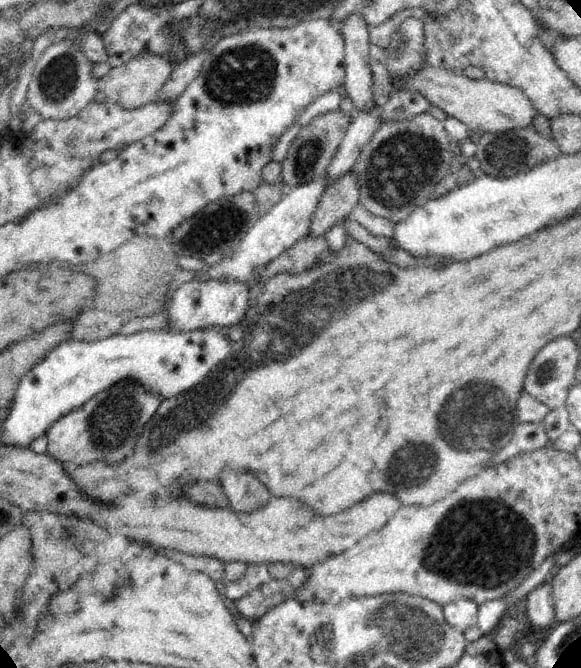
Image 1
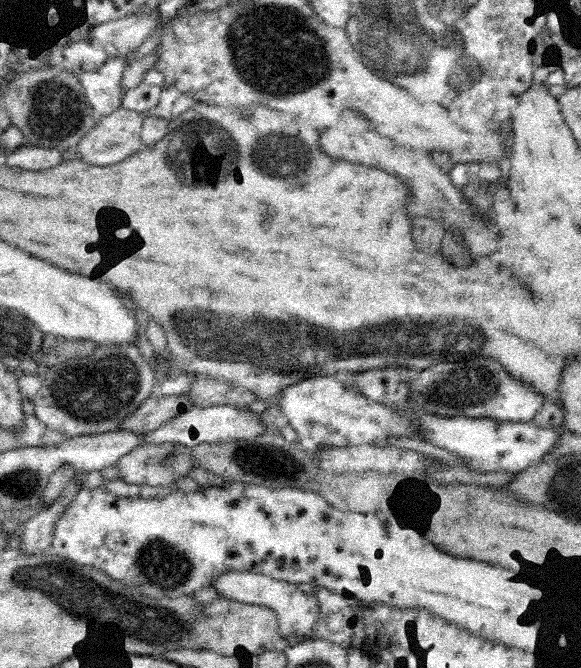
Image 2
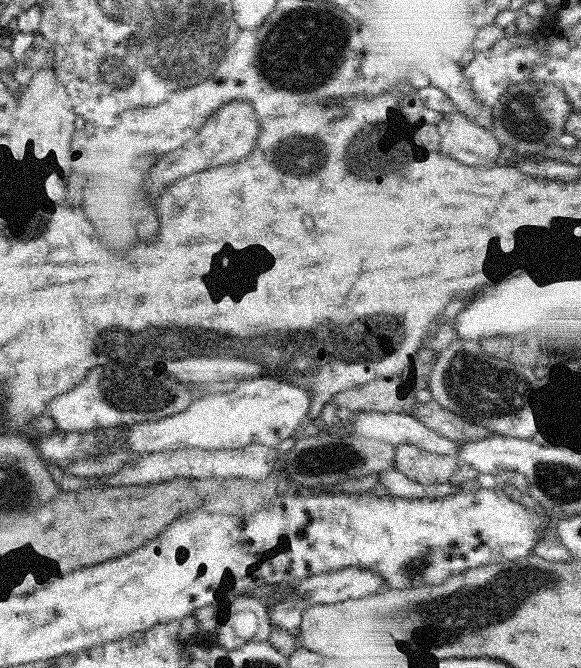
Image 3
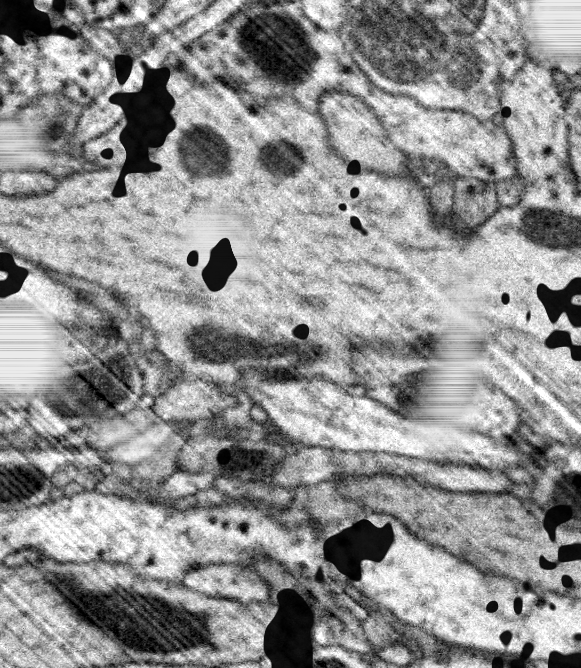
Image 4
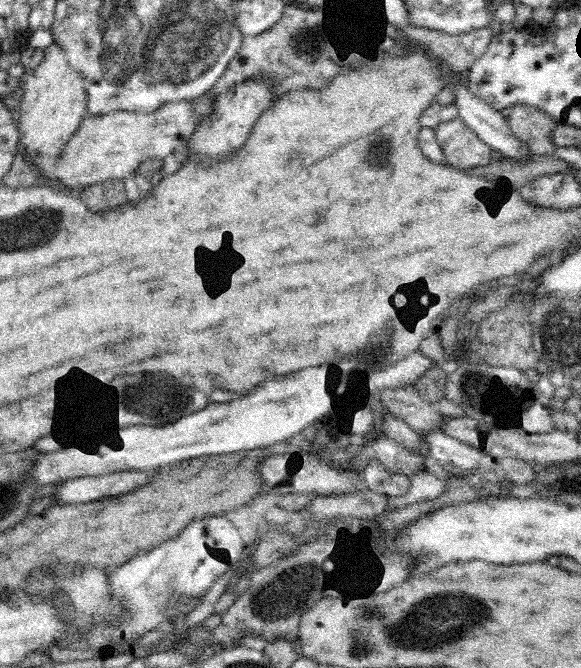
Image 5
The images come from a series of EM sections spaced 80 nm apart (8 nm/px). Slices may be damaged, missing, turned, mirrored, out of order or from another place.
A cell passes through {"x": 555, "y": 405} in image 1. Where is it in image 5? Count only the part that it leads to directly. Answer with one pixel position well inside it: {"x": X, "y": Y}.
{"x": 462, "y": 149}

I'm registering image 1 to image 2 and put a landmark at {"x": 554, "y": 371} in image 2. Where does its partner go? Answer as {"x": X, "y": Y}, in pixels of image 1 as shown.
{"x": 62, "y": 475}

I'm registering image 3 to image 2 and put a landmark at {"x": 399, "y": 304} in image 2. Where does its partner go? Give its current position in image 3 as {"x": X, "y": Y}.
{"x": 181, "y": 304}

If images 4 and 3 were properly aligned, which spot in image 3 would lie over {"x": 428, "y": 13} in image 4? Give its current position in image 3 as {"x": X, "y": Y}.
{"x": 152, "y": 13}

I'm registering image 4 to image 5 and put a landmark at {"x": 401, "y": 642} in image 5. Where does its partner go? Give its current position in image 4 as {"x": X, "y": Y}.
{"x": 179, "y": 642}

